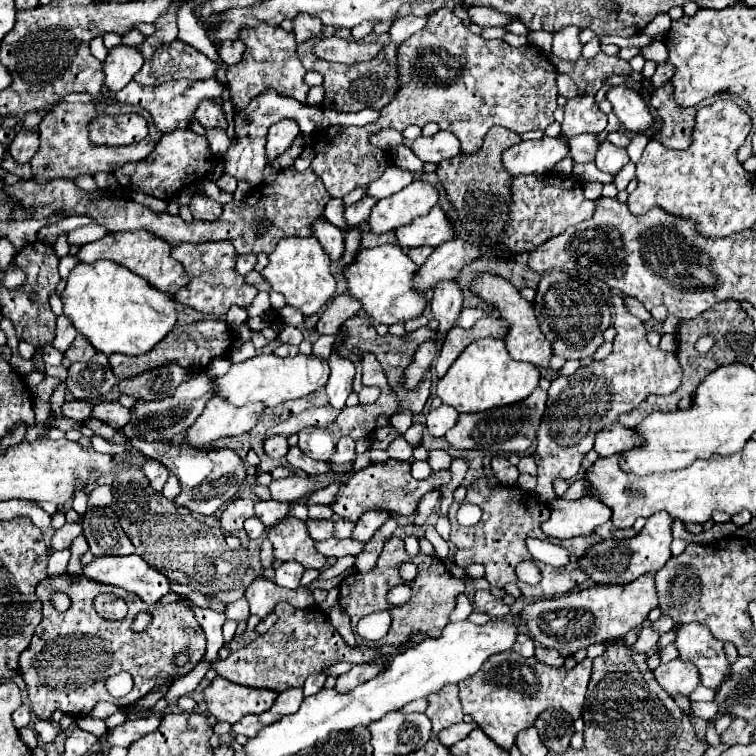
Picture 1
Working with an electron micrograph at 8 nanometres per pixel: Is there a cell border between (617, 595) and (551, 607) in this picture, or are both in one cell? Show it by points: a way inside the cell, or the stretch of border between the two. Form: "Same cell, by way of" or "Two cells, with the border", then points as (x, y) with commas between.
Same cell, by way of (576, 603)

